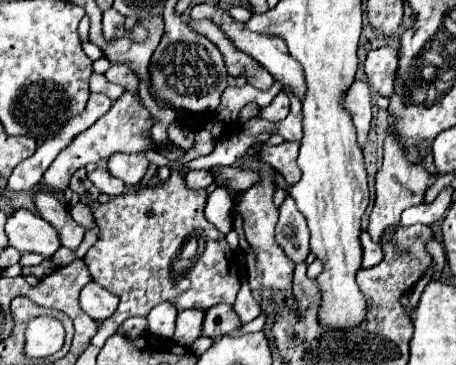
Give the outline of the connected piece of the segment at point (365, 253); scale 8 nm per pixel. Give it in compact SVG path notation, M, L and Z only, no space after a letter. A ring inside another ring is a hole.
M362 231L360 241L362 241L362 267L368 269L372 265L378 265L382 261L382 257L384 257L380 245L372 241L372 237L368 235L368 231Z

